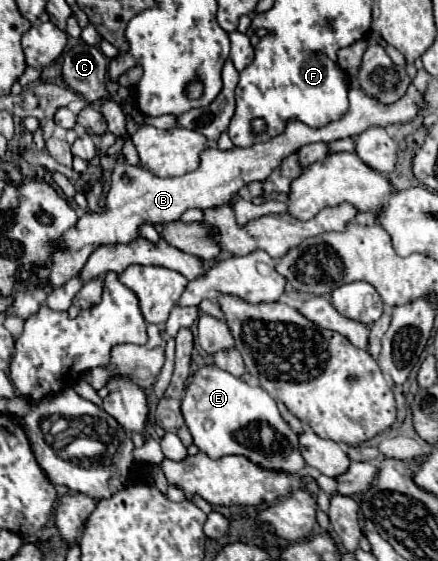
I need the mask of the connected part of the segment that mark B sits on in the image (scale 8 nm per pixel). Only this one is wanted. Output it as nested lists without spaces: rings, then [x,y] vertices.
[[[410,84],[408,92],[394,102],[394,106],[378,106],[372,98],[366,98],[362,90],[350,90],[350,110],[346,116],[342,116],[338,122],[330,122],[324,128],[310,128],[302,122],[290,122],[286,130],[268,142],[254,144],[250,148],[232,148],[228,152],[222,152],[218,148],[206,148],[200,154],[200,166],[192,172],[186,172],[182,176],[172,178],[154,178],[150,172],[142,166],[132,166],[126,162],[124,154],[116,154],[114,170],[112,170],[112,184],[106,194],[106,206],[104,212],[84,212],[78,222],[66,230],[58,242],[52,242],[54,250],[50,256],[50,264],[34,266],[32,270],[18,268],[16,278],[24,282],[28,288],[32,288],[30,278],[34,276],[38,282],[38,288],[44,286],[64,286],[72,276],[78,276],[82,266],[86,264],[86,258],[104,244],[130,244],[140,236],[140,228],[144,224],[152,226],[164,226],[170,222],[176,222],[188,208],[214,208],[228,204],[232,196],[246,184],[254,180],[266,180],[280,162],[296,152],[304,144],[312,142],[334,142],[348,136],[358,136],[362,130],[370,126],[386,126],[392,122],[410,122],[416,118],[418,108],[422,104],[422,96],[416,92],[414,84]]]

